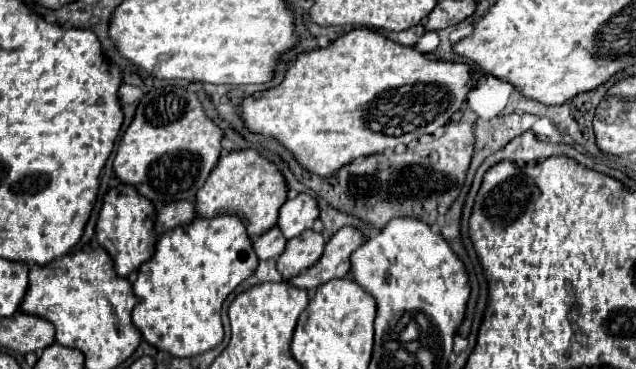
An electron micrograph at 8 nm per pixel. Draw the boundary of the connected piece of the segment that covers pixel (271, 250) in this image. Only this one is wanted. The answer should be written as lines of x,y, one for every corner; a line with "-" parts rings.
272,227
254,241
254,251
260,259
276,259
282,255
286,241
288,239
282,235
282,231
278,227

